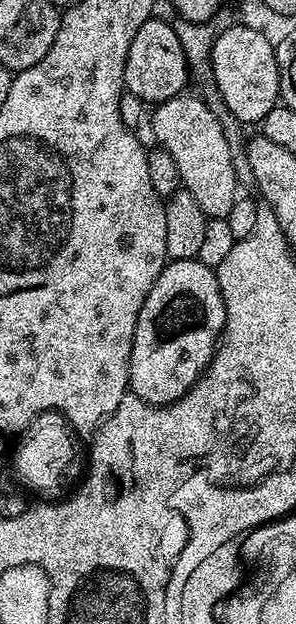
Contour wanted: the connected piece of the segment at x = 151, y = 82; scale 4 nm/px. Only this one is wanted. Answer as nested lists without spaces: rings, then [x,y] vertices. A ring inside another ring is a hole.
[[[152,18],[145,22],[145,26],[141,26],[141,30],[137,30],[133,37],[133,46],[129,46],[129,58],[125,58],[123,83],[126,91],[141,98],[147,106],[164,104],[188,87],[185,51],[167,20]]]

